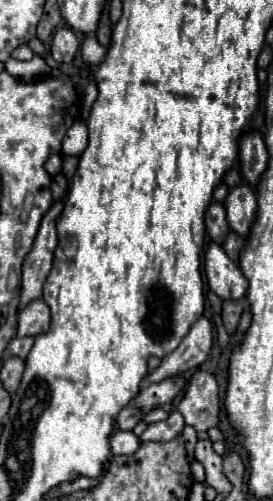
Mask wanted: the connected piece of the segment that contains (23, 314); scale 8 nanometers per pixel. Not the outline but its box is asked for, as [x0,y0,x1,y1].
[16,298,50,336]

